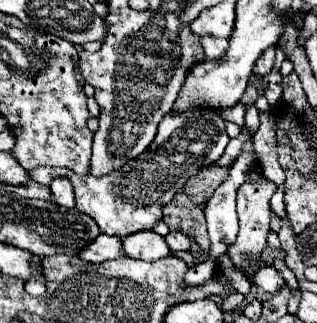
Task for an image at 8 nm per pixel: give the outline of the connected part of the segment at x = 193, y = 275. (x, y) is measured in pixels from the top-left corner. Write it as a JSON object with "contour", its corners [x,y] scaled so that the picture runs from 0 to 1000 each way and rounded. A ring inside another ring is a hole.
{"contour":[[[653,799],[647,817],[615,817],[615,824],[603,824],[603,830],[590,836],[590,854],[584,854],[577,873],[584,873],[590,885],[634,885],[634,879],[647,879],[666,854],[672,854],[672,811],[666,811],[666,799]]]}

